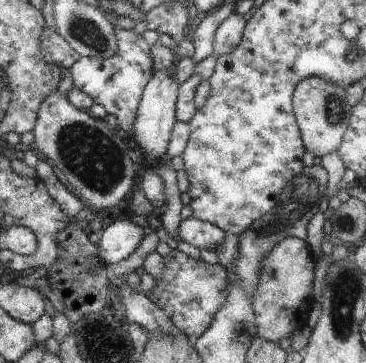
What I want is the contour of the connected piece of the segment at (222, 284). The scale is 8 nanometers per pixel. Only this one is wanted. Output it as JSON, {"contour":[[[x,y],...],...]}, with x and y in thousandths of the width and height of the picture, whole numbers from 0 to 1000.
{"contour":[[[473,686],[451,711],[451,758],[426,774],[410,821],[473,879],[492,912],[530,934],[555,928],[587,890],[587,868],[626,829],[626,744],[604,725],[579,727],[557,711],[530,713]]]}

